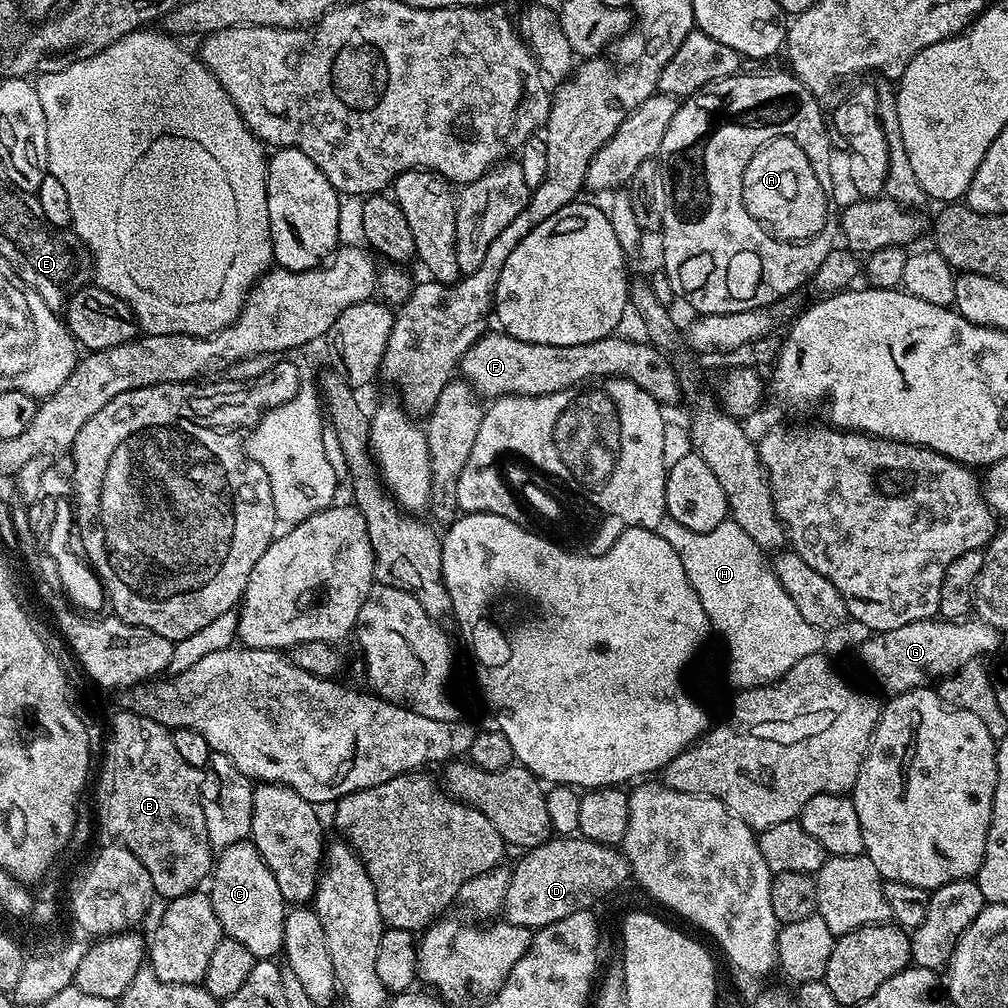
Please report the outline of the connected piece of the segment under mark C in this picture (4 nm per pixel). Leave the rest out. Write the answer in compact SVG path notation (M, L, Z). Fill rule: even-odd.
M245 839L219 849L210 873L210 895L214 914L218 914L221 933L234 942L242 942L257 960L271 960L281 955L284 946L286 902L270 866L252 843Z

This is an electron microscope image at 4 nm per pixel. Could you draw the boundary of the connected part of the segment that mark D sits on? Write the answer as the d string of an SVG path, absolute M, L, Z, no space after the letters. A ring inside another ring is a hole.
M556 836L537 848L529 848L523 853L520 862L512 868L510 886L506 886L506 898L502 916L507 923L526 928L539 930L566 918L566 914L586 912L595 909L596 903L603 896L616 892L632 876L632 867L624 857L619 847L610 844L599 844L593 840L585 840L583 836Z

